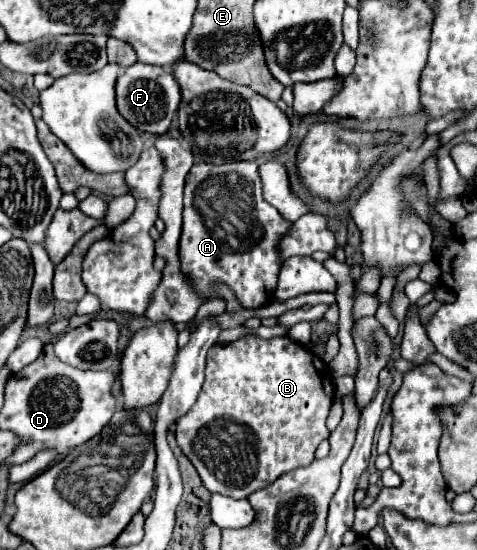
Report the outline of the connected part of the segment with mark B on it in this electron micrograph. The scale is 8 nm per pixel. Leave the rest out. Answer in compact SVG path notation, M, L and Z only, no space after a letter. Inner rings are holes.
M250 335L250 337L244 337L244 339L238 339L238 341L232 341L228 345L214 345L210 351L208 351L208 359L206 359L206 381L204 381L204 387L198 395L198 401L192 405L192 409L180 417L176 421L176 441L182 449L182 453L190 459L190 463L196 467L204 487L210 491L210 493L220 493L220 495L226 495L226 497L232 497L232 499L246 499L250 493L258 491L258 489L264 489L266 485L274 483L280 475L292 471L292 469L298 469L298 467L306 467L314 461L314 451L316 447L328 439L330 431L326 426L326 420L328 417L328 411L330 411L330 405L332 405L332 399L334 399L334 383L332 383L332 373L328 369L328 365L314 353L306 351L304 345L292 341L290 337L272 337L272 339L262 339L262 337L256 337L256 335Z

